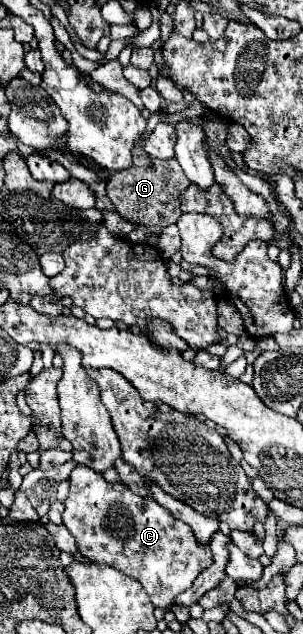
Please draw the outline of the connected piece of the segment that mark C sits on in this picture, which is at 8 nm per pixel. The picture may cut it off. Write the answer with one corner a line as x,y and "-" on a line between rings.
77,465
71,471
69,483
71,483
71,487
69,487
69,497
65,501
63,525
75,537
77,551
89,563
105,563
105,565
111,565
111,567
123,571
125,575
137,579
145,587
145,591
155,607
169,609
173,605
175,597
179,593
183,593
185,589
189,589
191,583
195,581
195,577
211,565
211,549
209,547
203,549
197,543
193,529
187,523
171,517
171,513
167,513
167,509
163,509
151,497
149,499
139,497
131,489
127,489
123,483
107,483
101,473
81,467
81,465

